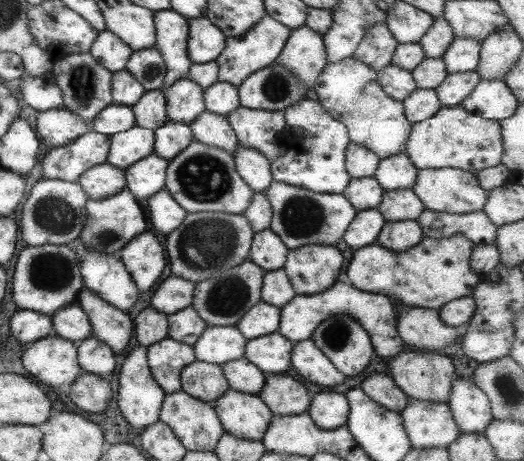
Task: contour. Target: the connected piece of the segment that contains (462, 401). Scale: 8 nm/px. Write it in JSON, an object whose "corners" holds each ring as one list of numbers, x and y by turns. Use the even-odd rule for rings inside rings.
{"corners":[[454,378,447,405,452,419,462,433,483,434,493,419,486,395,470,378]]}

